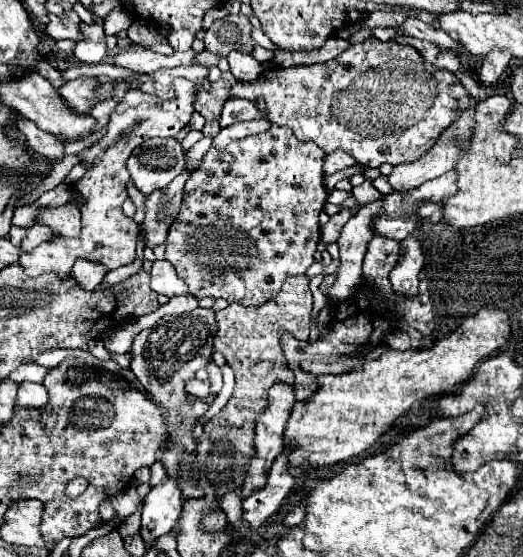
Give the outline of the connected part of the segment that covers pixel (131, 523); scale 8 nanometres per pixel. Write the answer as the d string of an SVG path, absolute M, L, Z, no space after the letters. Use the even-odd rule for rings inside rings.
M140 507L136 509L136 513L132 513L130 517L126 517L126 521L118 527L118 531L120 531L120 535L122 537L126 537L126 535L134 535L134 533L138 533L138 529L140 529Z

